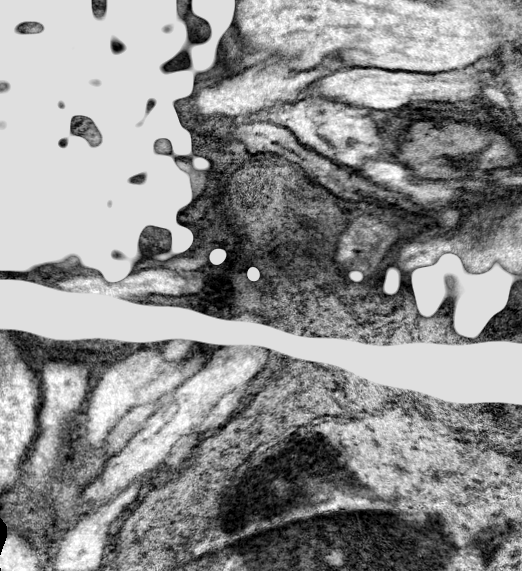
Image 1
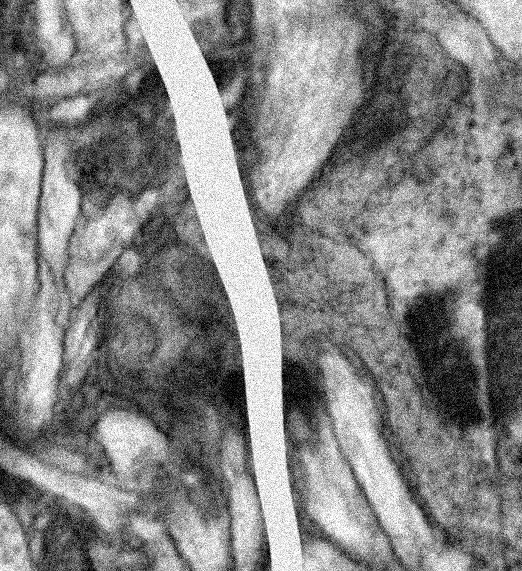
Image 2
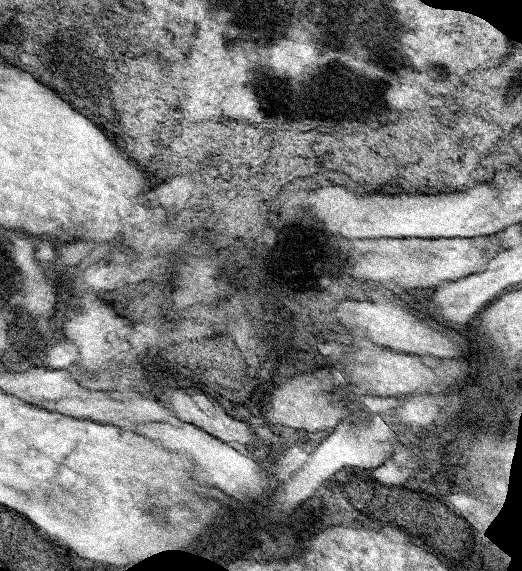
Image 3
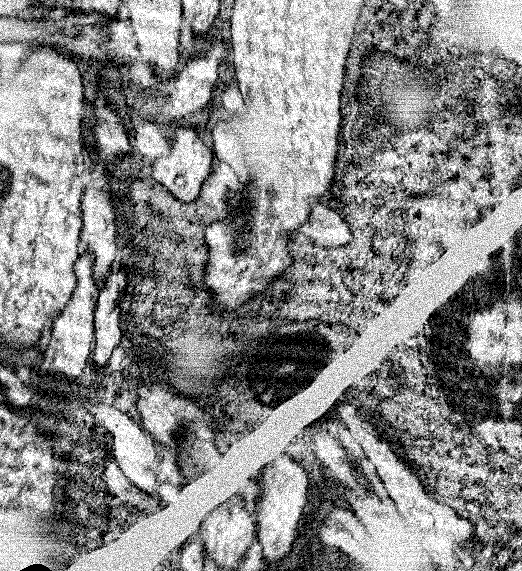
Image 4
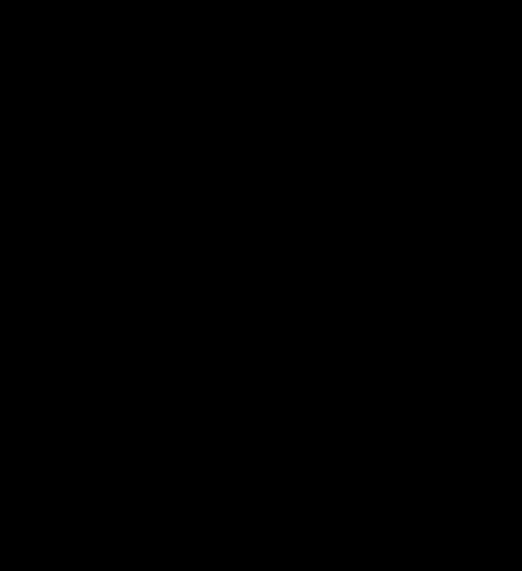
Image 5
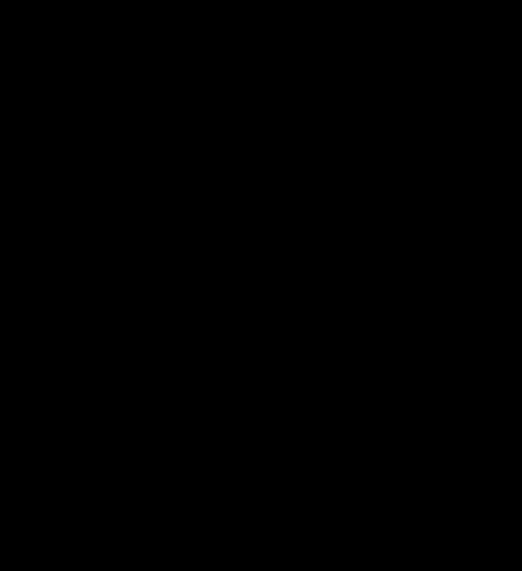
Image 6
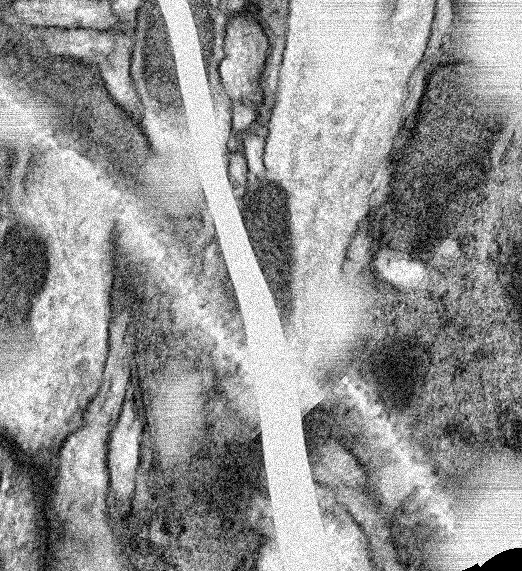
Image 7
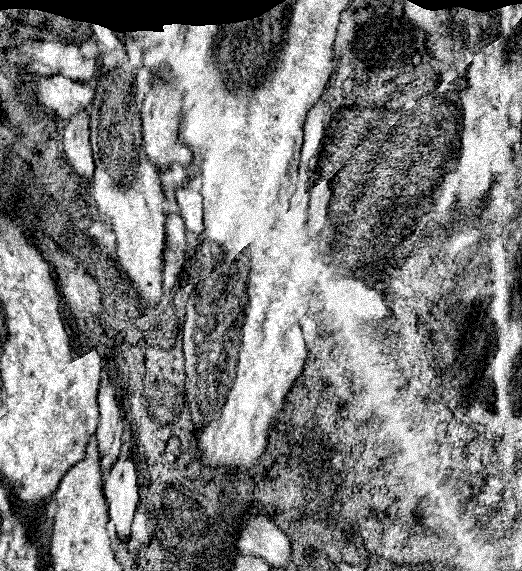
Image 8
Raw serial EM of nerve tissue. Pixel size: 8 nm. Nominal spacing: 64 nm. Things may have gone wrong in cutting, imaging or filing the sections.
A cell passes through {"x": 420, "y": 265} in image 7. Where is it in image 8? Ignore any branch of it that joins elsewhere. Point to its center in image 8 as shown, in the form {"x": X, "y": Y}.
{"x": 353, "y": 298}

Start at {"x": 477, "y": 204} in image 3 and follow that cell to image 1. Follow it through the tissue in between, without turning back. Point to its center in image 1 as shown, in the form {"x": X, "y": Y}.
{"x": 234, "y": 364}

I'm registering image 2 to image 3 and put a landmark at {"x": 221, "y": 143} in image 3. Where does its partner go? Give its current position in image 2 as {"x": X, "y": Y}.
{"x": 354, "y": 280}

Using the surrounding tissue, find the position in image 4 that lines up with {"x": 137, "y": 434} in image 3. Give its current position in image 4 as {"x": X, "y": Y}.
{"x": 77, "y": 233}

